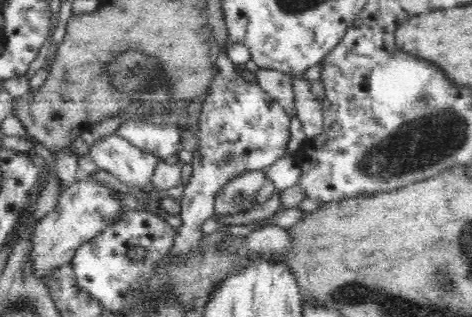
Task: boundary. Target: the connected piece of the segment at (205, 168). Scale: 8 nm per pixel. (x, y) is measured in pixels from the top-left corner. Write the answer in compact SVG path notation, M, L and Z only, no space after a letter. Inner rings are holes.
M226 50L219 53L216 62L219 73L212 79L208 95L203 101L198 119L198 149L190 163L192 177L184 187L179 214L182 224L176 230L176 239L169 253L186 254L199 245L202 224L215 215L216 195L226 182L240 173L261 170L286 155L290 141L290 115L282 104L270 97L259 85L246 81L236 72Z

